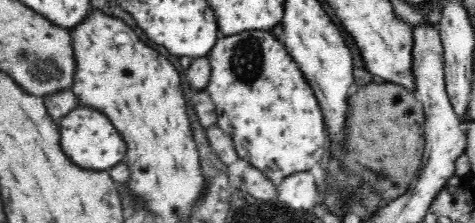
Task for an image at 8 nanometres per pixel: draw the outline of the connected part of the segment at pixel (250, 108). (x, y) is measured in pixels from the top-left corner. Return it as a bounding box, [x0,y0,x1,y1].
[207,30,328,187]

